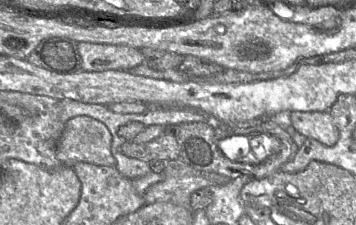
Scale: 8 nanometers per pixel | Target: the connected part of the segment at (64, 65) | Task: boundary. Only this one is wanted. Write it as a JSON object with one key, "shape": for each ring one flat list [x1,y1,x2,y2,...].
{"shape":[[65,37,42,40,27,60,33,65,57,73,72,74,82,70,77,42]]}

